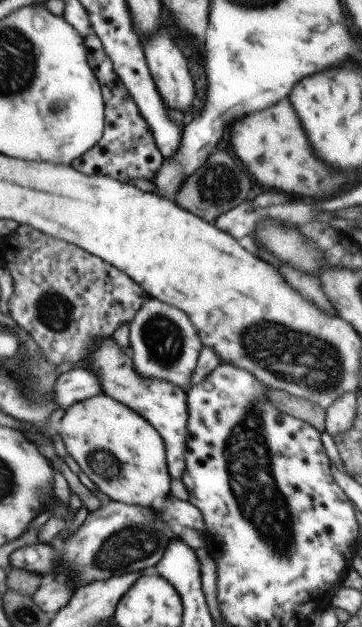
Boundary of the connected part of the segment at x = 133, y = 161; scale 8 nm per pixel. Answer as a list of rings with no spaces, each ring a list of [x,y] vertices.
[[[95,33],[86,37],[86,47],[103,99],[104,127],[95,148],[83,155],[81,159],[75,159],[72,163],[73,168],[83,174],[114,177],[118,181],[135,180],[135,178],[151,181],[165,162],[154,140],[154,134],[130,96],[129,90],[119,80],[113,69],[113,62],[106,55],[102,41],[95,36]]]

